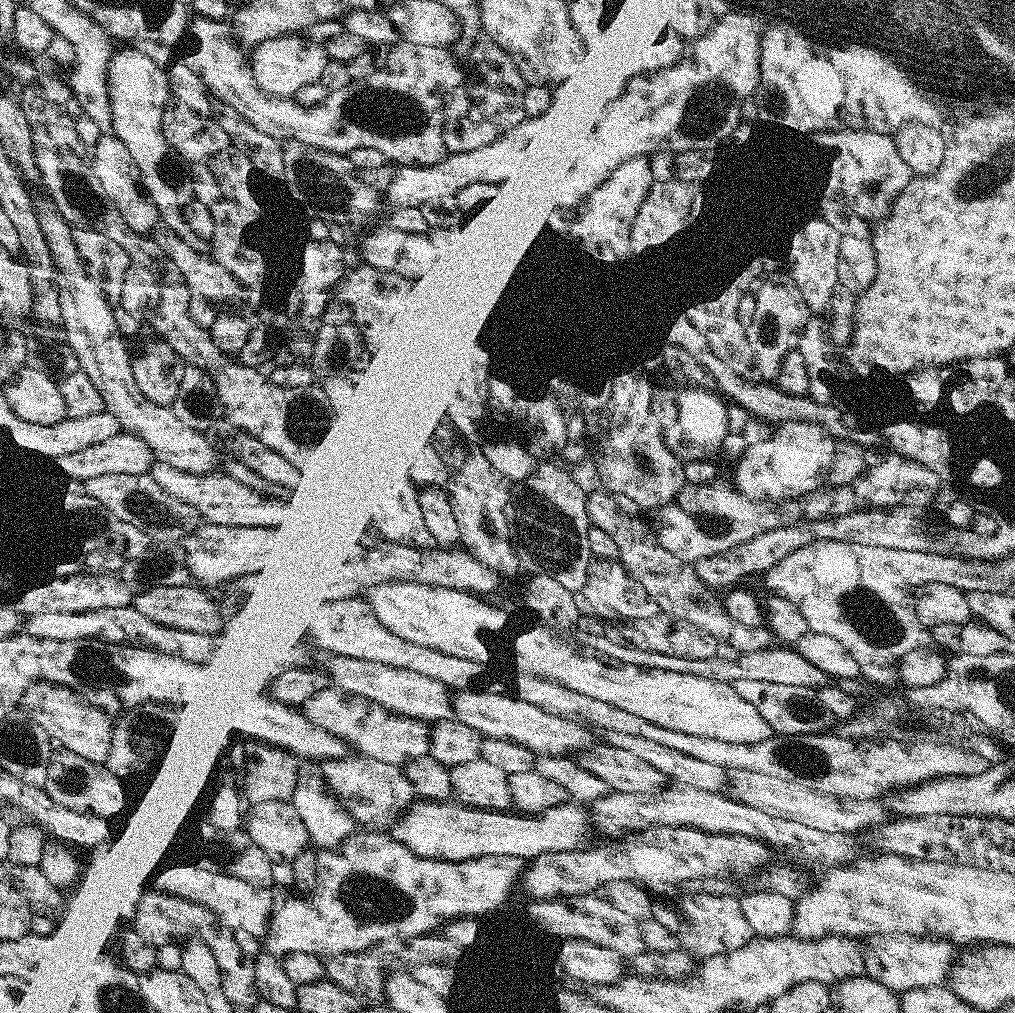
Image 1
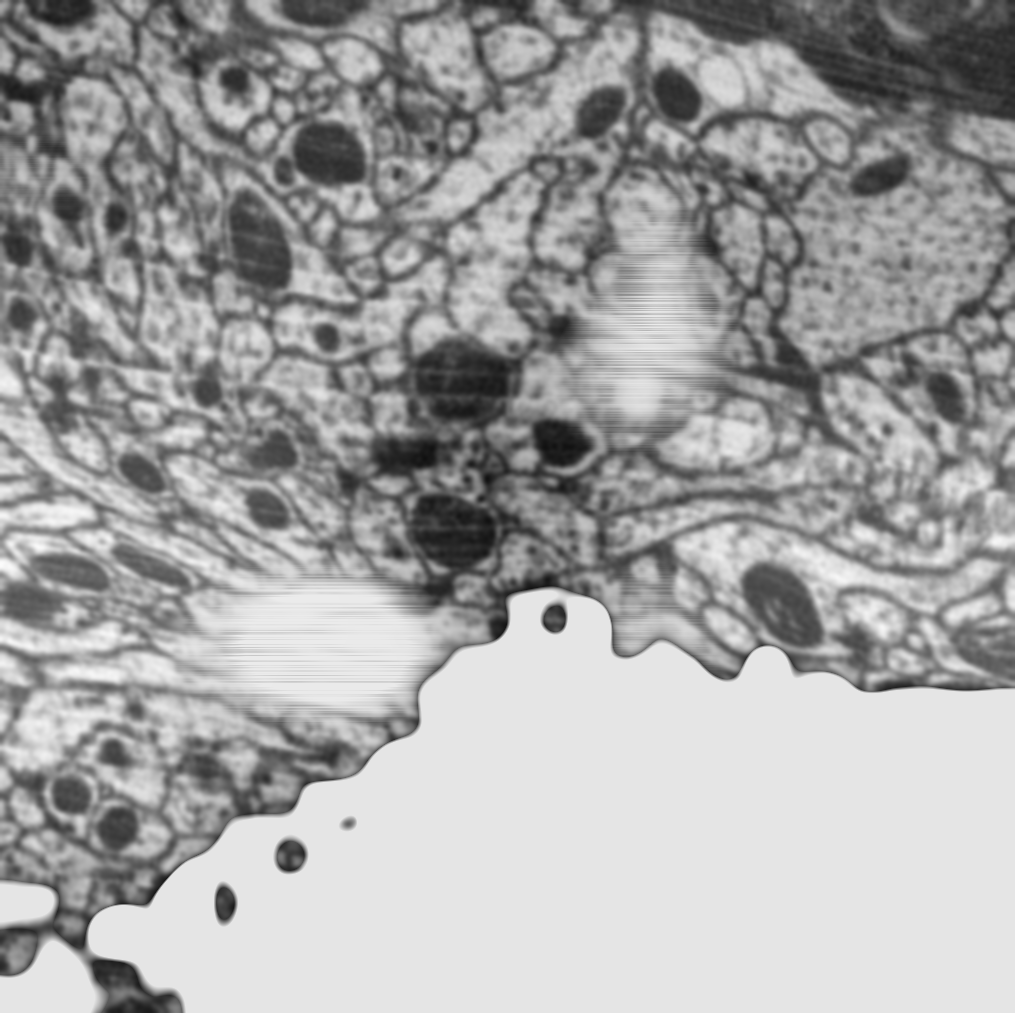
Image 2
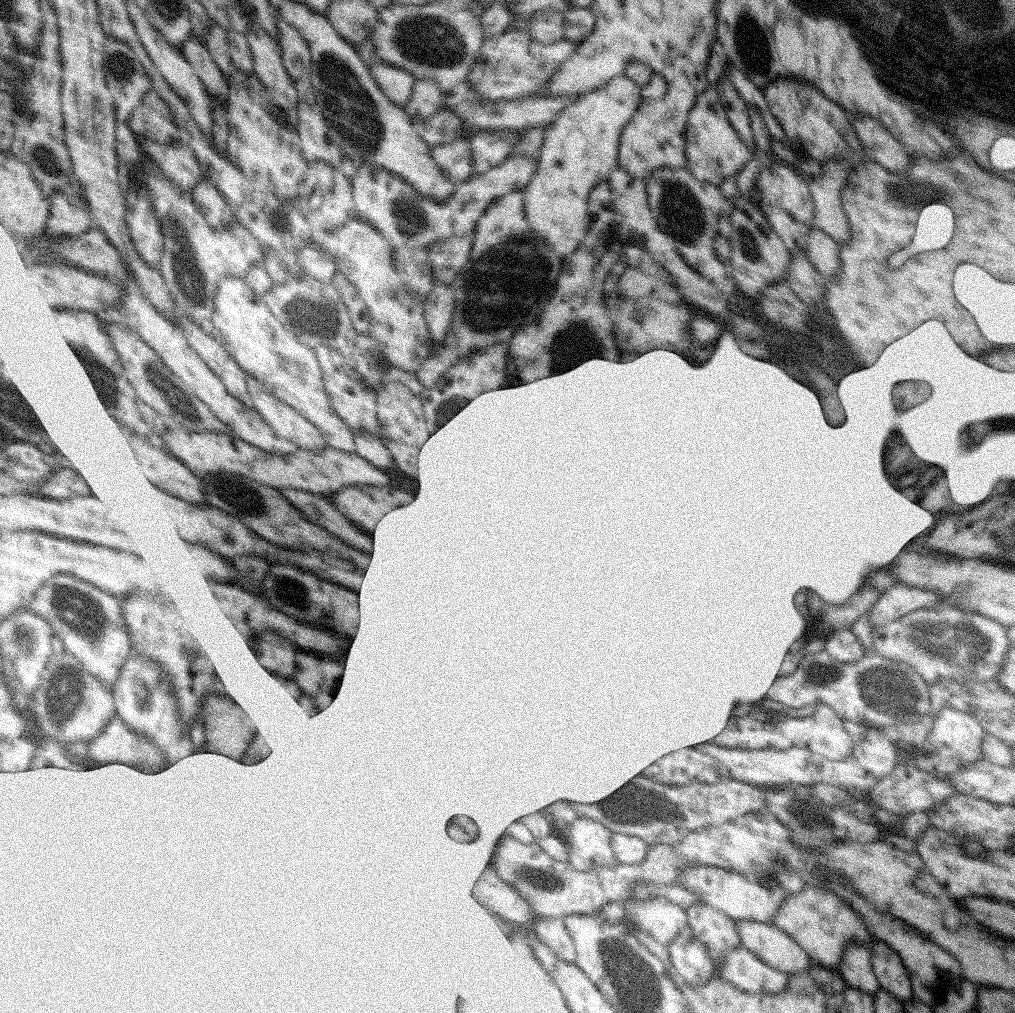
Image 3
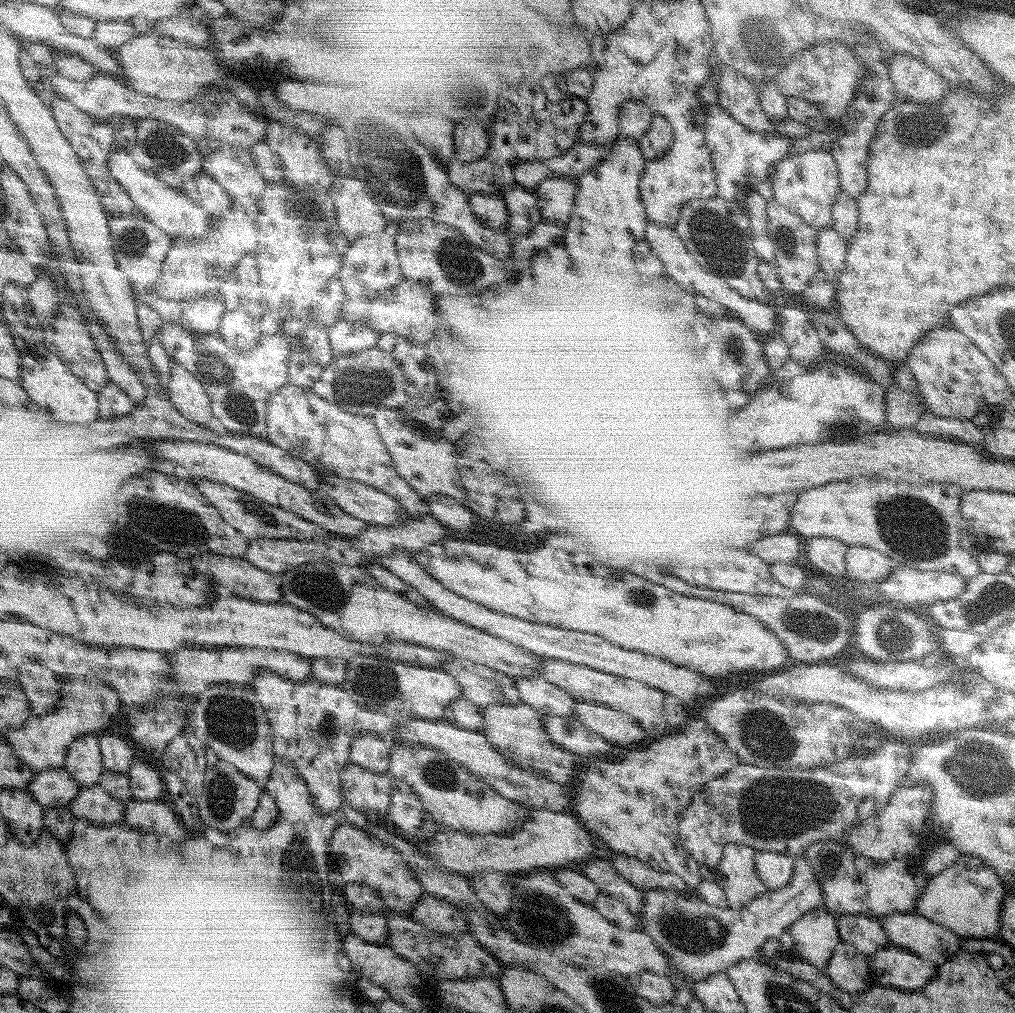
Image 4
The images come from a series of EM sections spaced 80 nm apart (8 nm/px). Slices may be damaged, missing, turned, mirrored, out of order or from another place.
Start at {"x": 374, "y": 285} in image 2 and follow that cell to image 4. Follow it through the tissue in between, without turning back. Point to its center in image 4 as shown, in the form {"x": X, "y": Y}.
{"x": 494, "y": 209}

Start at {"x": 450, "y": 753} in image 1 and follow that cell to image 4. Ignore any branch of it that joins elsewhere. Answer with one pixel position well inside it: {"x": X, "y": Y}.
{"x": 486, "y": 686}

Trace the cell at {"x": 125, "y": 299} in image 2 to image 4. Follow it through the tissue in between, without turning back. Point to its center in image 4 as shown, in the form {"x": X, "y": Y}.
{"x": 203, "y": 189}

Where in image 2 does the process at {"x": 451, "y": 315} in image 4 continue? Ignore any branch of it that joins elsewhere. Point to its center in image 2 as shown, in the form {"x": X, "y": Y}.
{"x": 355, "y": 379}

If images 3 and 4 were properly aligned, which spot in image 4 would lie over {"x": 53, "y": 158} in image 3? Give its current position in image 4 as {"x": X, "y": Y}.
{"x": 89, "y": 352}

